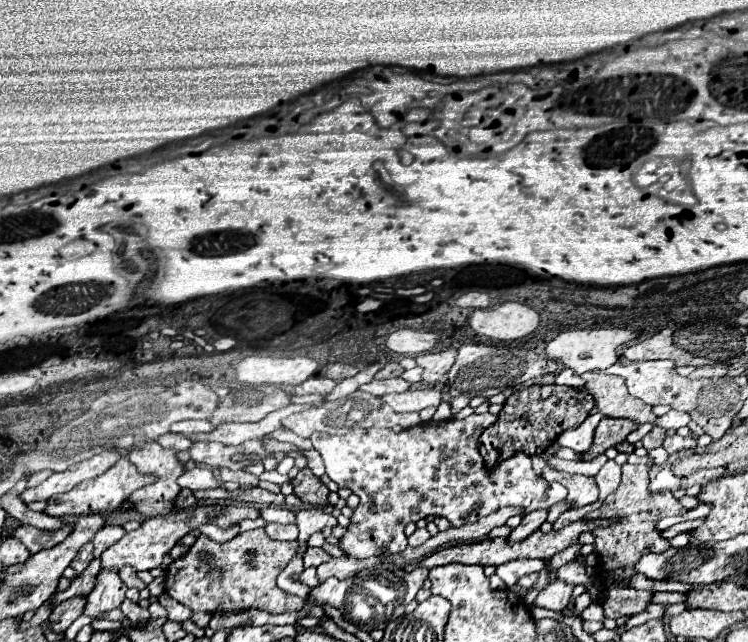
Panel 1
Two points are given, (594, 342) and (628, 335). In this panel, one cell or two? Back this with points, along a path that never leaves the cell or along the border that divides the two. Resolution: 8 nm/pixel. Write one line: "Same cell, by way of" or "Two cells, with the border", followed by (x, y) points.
Same cell, by way of (611, 340)

